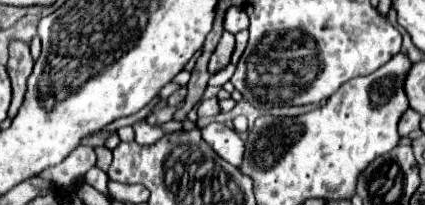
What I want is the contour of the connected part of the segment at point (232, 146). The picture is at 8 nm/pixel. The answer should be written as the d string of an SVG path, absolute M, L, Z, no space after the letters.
M210 123L202 129L202 139L230 165L240 167L244 159L244 141L238 137L236 131L224 127L222 123Z

